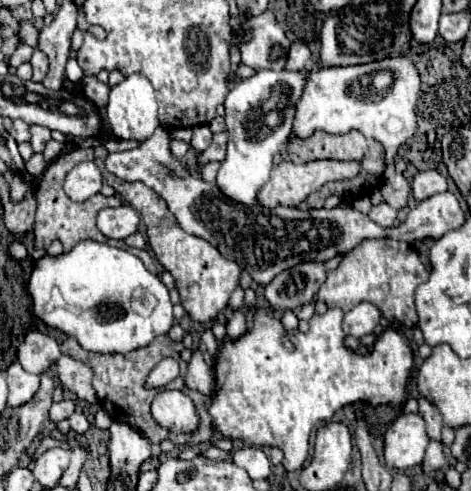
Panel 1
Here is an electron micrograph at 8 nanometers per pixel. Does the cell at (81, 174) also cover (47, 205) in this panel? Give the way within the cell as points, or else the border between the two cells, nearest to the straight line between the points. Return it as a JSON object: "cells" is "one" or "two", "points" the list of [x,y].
{"cells":"two","points":[[94,161],[81,162],[73,166],[73,169],[65,178],[63,188],[66,195],[72,201],[77,202],[87,201],[92,196],[101,193]]}

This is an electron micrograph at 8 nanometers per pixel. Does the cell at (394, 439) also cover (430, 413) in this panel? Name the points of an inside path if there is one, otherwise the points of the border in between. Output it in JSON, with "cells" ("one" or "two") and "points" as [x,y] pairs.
{"cells":"two","points":[[419,412],[425,419],[426,429],[431,440]]}

